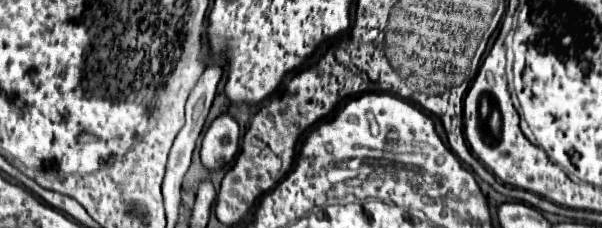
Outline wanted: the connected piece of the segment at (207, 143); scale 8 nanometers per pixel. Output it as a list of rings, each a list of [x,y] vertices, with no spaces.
[[[220,114],[206,130],[202,138],[202,164],[208,170],[216,170],[234,160],[240,146],[240,128],[230,114]]]

